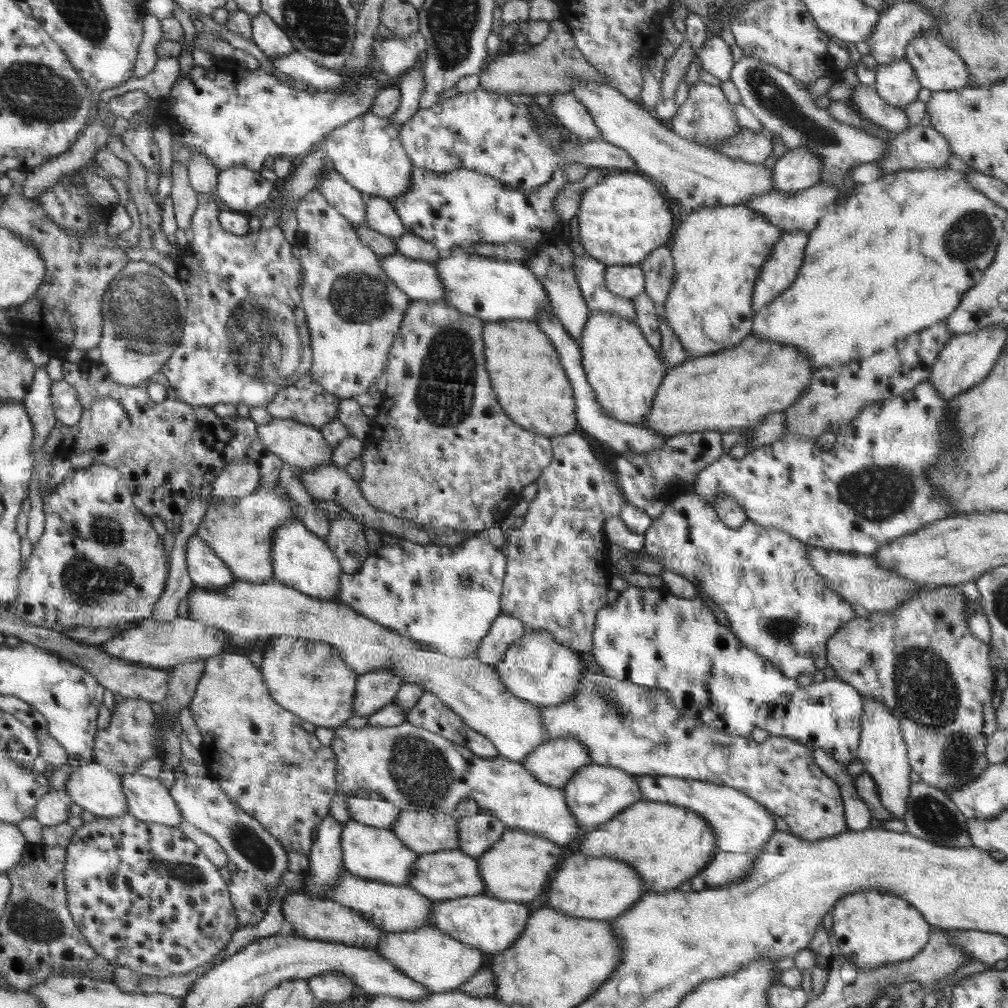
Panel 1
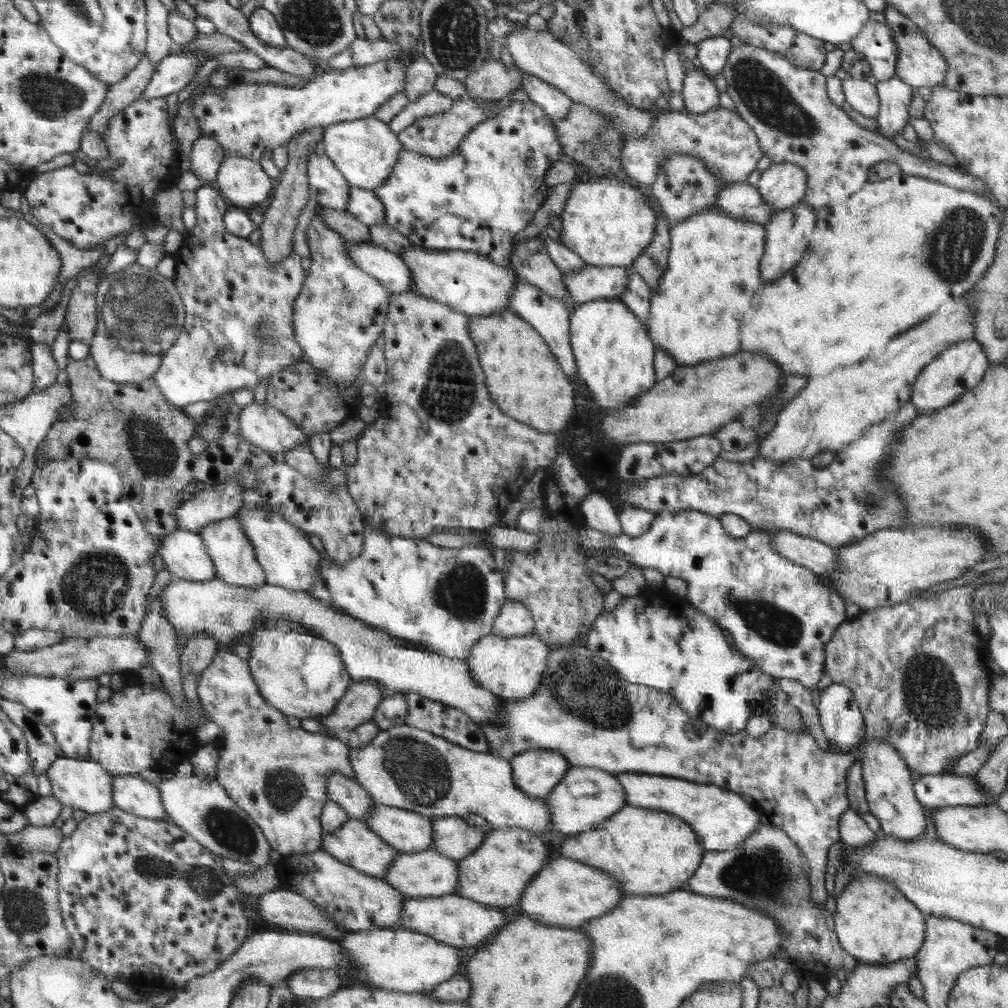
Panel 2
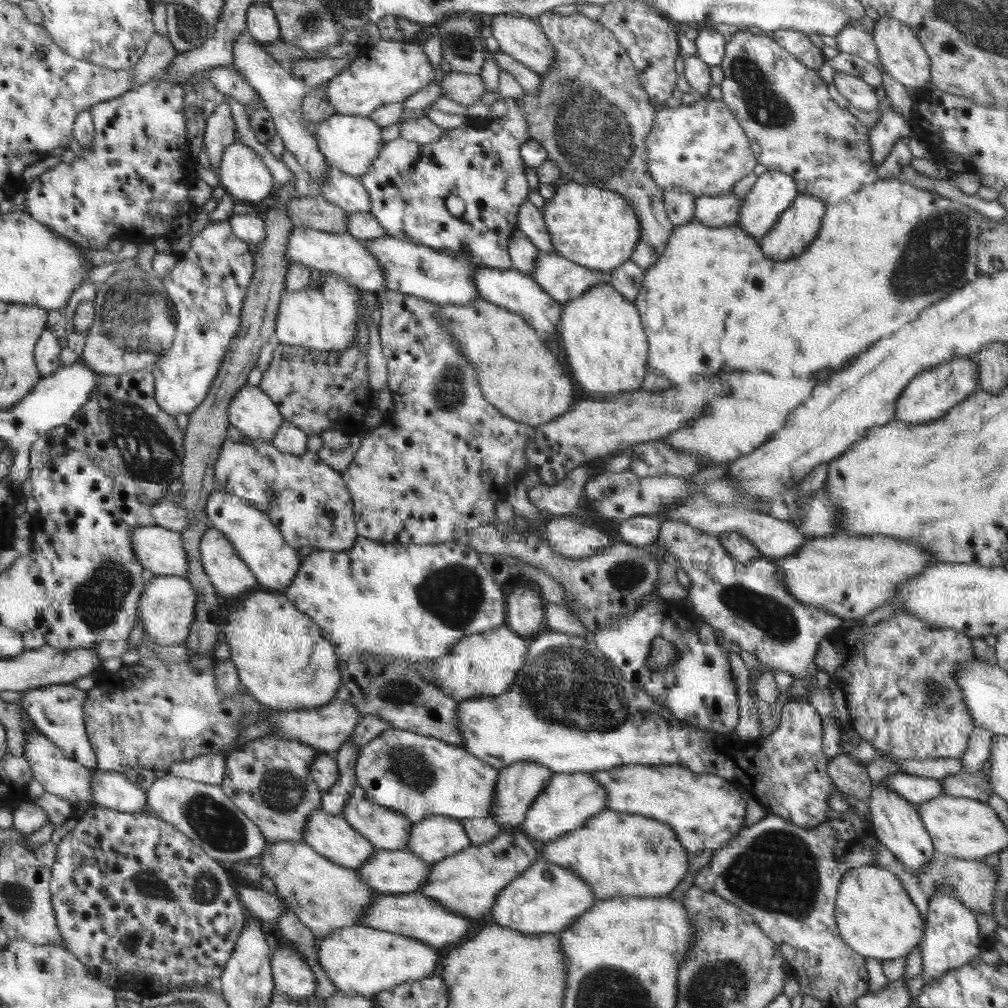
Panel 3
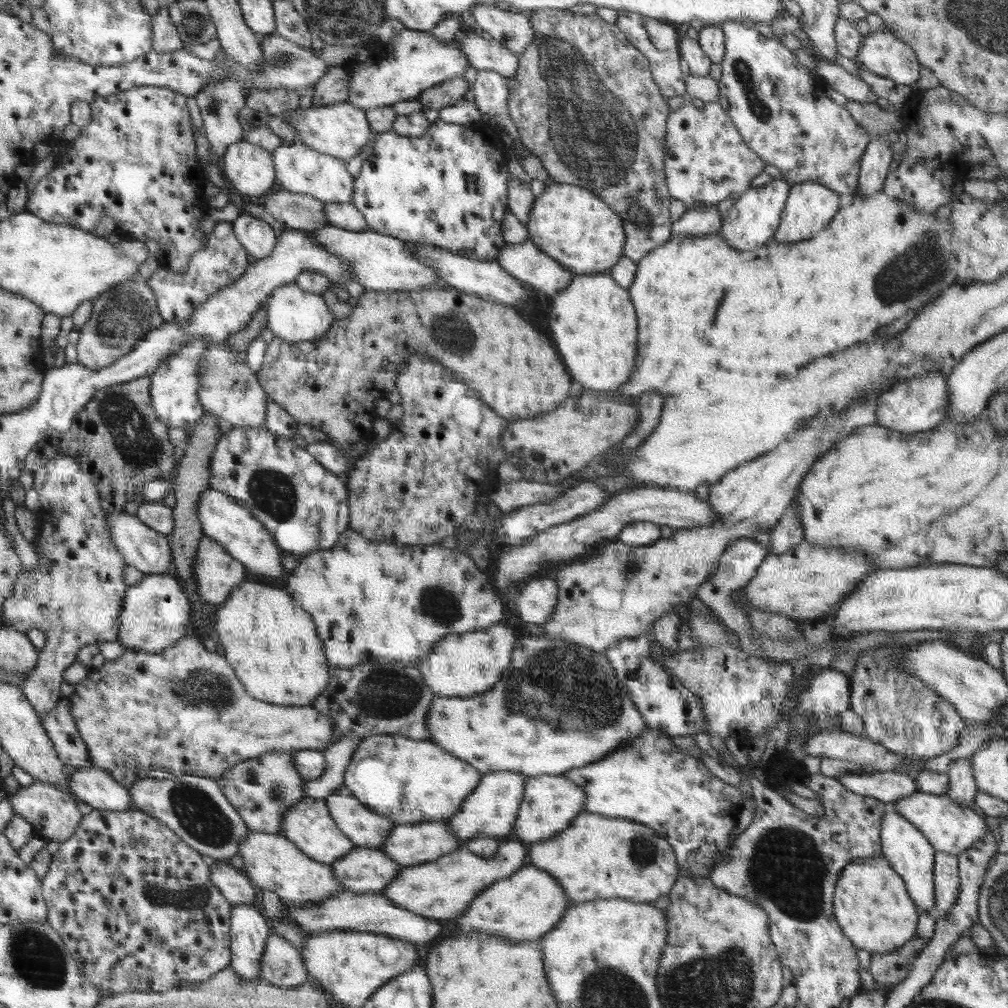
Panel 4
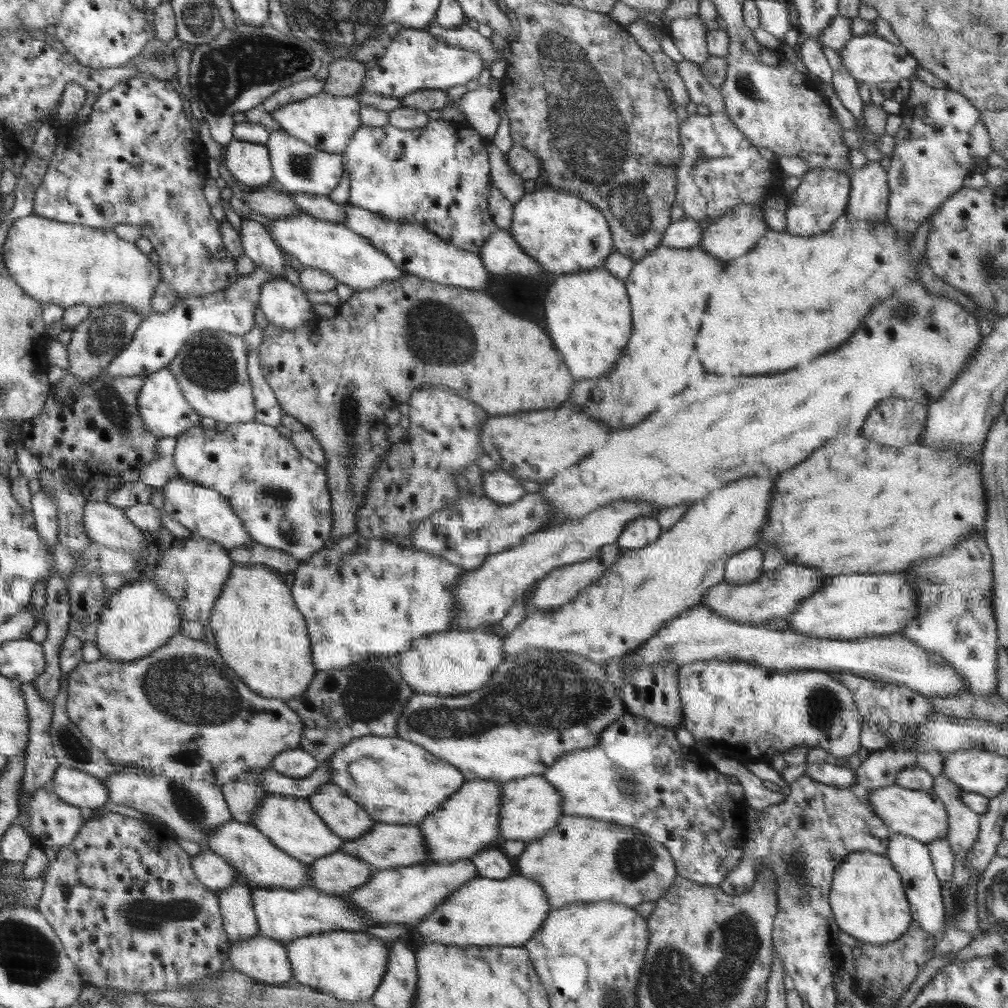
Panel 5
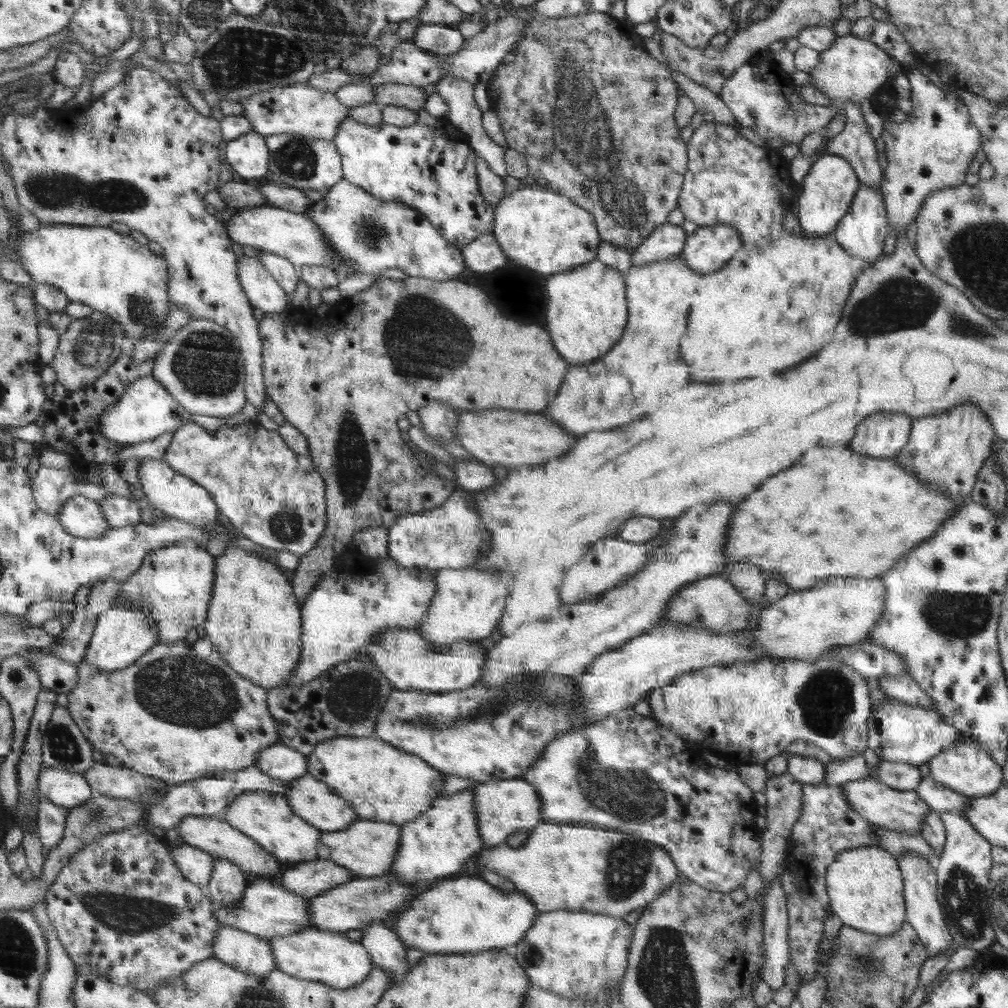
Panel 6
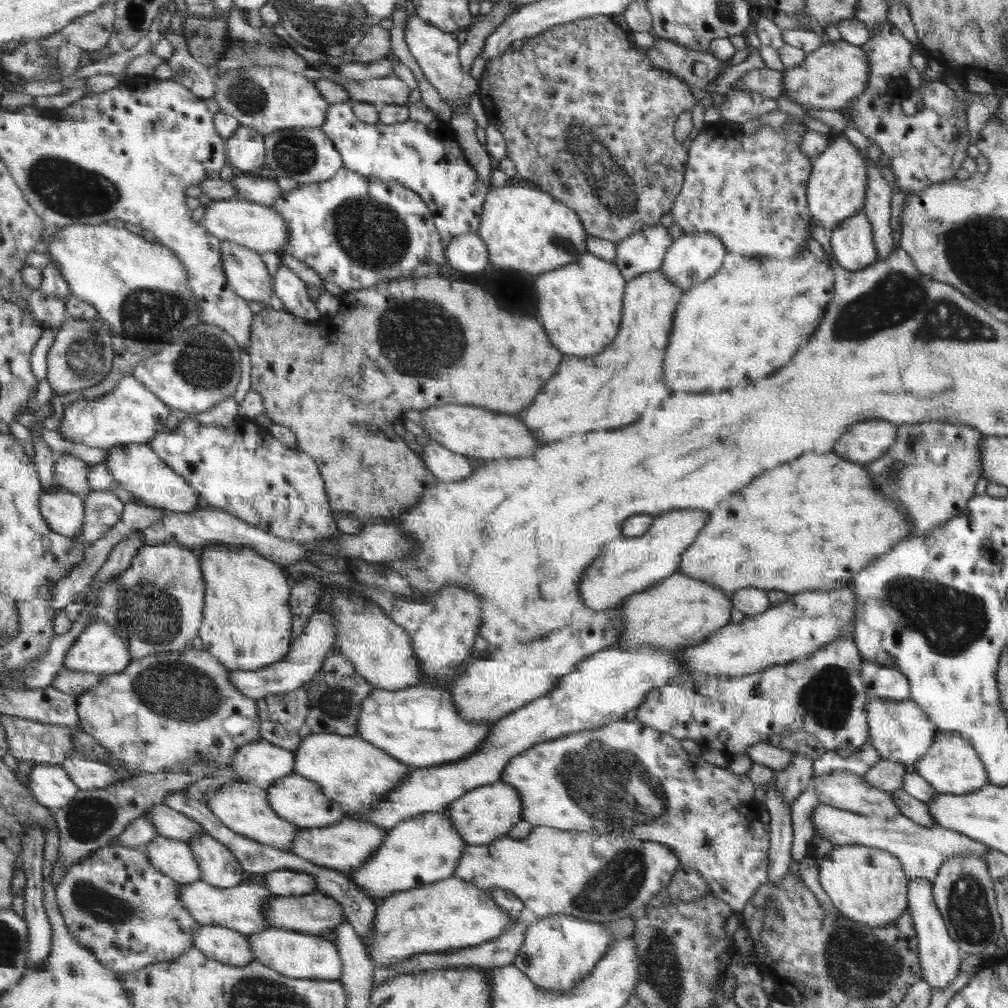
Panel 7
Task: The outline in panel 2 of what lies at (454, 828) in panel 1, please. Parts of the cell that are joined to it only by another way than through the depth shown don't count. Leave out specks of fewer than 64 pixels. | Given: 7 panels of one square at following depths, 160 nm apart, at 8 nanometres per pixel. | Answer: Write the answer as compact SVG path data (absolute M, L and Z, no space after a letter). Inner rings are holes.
M374 803L362 820L401 853L425 851L434 844L433 818L414 811Z

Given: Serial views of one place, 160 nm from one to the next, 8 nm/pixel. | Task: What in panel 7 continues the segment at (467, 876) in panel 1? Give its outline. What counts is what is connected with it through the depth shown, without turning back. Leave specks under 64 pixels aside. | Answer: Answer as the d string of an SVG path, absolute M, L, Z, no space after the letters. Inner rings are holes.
M290 869L265 873L265 885L273 894L288 897L307 895L316 891L317 881L312 874Z

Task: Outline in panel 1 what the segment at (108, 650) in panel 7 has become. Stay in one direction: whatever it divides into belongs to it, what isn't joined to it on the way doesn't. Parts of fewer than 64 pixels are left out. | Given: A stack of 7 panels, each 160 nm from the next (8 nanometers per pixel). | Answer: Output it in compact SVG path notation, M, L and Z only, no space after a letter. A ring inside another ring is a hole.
M275 580L268 583L236 581L232 586L218 590L198 587L198 590L187 594L187 602L189 602L187 616L224 630L229 634L229 642L236 646L262 649L270 640L284 636L312 639L337 647L344 661L351 669L357 671L359 676L375 669L396 670L396 675L401 675L401 681L404 684L418 682L425 687L425 692L435 694L450 710L459 714L466 724L489 738L490 742L497 747L500 756L504 758L521 763L530 753L537 750L538 746L548 741L548 728L543 720L540 705L526 702L524 698L518 698L517 695L512 694L495 670L495 665L480 662L477 658L452 658L440 651L434 651L419 641L398 634L397 631L358 614L342 602L314 598Z

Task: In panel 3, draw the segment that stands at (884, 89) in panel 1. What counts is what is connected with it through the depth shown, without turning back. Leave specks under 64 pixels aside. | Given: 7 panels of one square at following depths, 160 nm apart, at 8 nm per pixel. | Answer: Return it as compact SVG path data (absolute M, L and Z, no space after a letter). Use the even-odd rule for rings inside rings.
M888 100L881 102L881 119L872 129L873 162L877 169L889 156L892 147L902 138L913 136L911 122L904 118Z

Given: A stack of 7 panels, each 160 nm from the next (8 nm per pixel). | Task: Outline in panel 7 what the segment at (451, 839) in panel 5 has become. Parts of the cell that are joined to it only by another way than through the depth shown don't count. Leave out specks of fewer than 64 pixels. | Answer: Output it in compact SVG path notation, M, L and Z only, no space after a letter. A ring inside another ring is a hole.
M445 811L423 813L389 829L384 844L366 864L350 872L350 878L373 901L378 897L385 898L392 893L444 881L452 876L466 846L469 846L468 842L460 835L449 814Z

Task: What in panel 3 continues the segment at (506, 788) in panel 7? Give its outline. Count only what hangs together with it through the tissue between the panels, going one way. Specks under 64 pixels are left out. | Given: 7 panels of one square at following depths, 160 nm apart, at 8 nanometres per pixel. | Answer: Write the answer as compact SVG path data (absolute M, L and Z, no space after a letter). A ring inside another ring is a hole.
M590 772L557 773L536 798L521 822L523 833L535 840L555 841L580 829L598 813L608 809L608 790Z

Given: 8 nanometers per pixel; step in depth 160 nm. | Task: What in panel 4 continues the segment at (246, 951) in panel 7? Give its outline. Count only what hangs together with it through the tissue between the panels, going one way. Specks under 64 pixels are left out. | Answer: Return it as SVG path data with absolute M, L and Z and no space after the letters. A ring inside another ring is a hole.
M278 935L268 940L261 970L262 979L273 986L294 989L308 983L304 956L292 943Z

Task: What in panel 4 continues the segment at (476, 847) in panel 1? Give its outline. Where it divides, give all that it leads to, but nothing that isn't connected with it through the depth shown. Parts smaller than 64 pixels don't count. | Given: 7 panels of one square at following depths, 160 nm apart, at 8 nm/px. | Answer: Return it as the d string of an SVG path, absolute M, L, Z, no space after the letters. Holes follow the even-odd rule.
M445 820L396 825L388 840L380 846L386 854L392 855L397 863L404 867L422 865L447 854L453 853L460 846L460 839L452 833L452 829Z

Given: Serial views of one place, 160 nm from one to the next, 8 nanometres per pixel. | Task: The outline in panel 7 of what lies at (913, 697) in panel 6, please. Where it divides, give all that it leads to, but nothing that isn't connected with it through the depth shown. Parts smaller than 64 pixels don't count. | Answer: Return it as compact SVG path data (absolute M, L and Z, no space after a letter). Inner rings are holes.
M864 661L862 679L870 699L880 697L904 700L910 696L910 685L904 674L895 668L874 661Z

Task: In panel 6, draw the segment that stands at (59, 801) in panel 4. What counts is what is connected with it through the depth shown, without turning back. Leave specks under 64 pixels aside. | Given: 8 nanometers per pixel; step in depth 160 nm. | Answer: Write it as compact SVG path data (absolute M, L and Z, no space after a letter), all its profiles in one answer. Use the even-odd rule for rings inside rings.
M39 795L37 806L37 834L47 852L62 840L69 808L50 802Z

